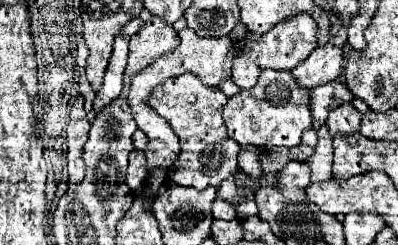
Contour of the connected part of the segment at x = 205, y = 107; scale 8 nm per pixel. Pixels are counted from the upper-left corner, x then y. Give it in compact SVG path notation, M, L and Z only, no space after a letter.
M184 73L174 79L166 79L160 85L160 97L158 87L148 97L148 105L168 121L168 125L174 129L174 133L180 139L180 155L174 161L174 165L168 171L168 179L176 185L186 185L194 189L206 189L206 187L220 187L222 181L226 181L230 175L238 171L238 149L240 145L228 137L226 125L222 119L222 107L226 105L228 97L220 89L210 89L194 77L194 73Z

